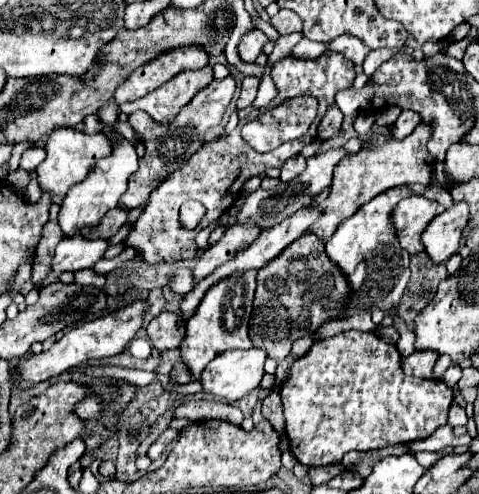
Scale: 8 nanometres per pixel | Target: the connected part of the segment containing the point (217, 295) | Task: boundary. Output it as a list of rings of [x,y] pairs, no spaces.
[[[242,271],[240,275],[230,275],[220,283],[212,285],[192,319],[186,323],[186,337],[180,345],[182,361],[190,367],[192,379],[198,381],[202,369],[220,353],[228,349],[250,349],[252,341],[248,337],[248,321],[252,313],[254,289],[256,289],[258,271]]]

